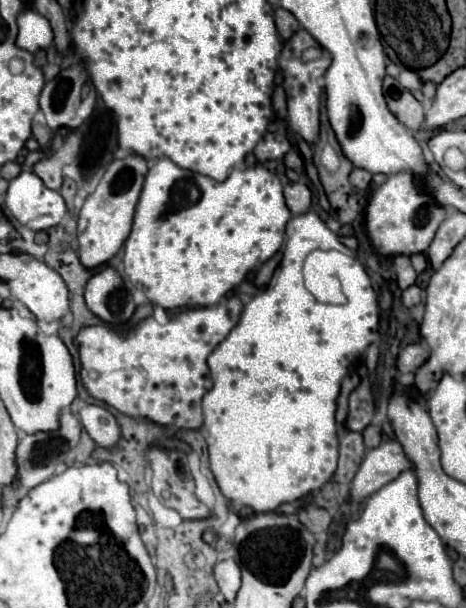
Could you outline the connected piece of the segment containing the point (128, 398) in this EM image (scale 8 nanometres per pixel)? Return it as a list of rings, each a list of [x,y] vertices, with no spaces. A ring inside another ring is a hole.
[[[231,297],[213,307],[195,307],[161,325],[153,317],[119,337],[105,325],[85,327],[75,343],[81,353],[81,379],[87,391],[131,417],[149,417],[159,425],[197,429],[203,425],[201,399],[211,389],[207,357],[237,325],[241,301]]]

